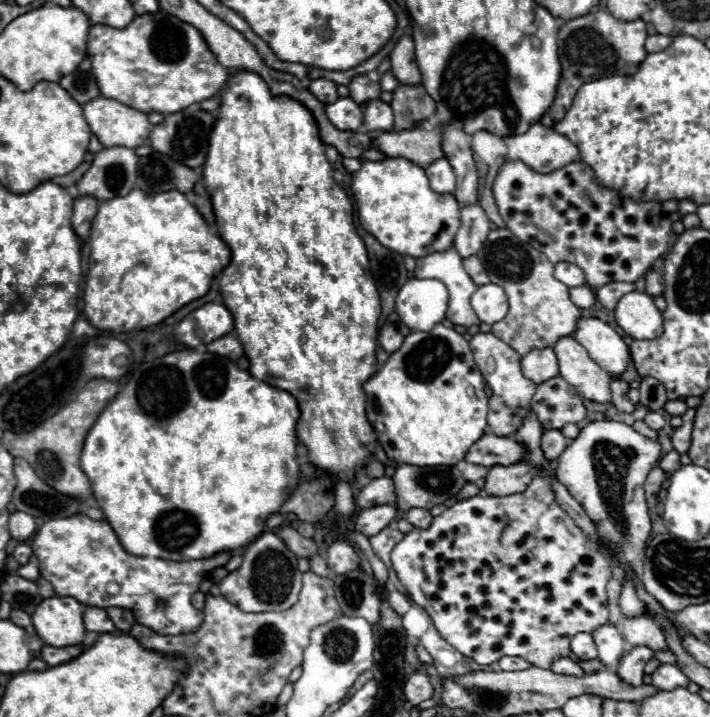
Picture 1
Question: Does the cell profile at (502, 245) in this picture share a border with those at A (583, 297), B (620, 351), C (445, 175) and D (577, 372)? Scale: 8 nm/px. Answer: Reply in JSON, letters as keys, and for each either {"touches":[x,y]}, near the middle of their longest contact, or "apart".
{"A":{"touches":[573,302]},"B":{"touches":[575,324]},"C":"apart","D":{"touches":[561,338]}}

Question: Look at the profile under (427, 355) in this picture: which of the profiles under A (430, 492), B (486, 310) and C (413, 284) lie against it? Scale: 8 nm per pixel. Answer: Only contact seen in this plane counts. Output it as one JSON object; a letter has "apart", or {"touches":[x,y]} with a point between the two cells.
{"A":{"touches":[425,466]},"B":"apart","C":{"touches":[425,331]}}

